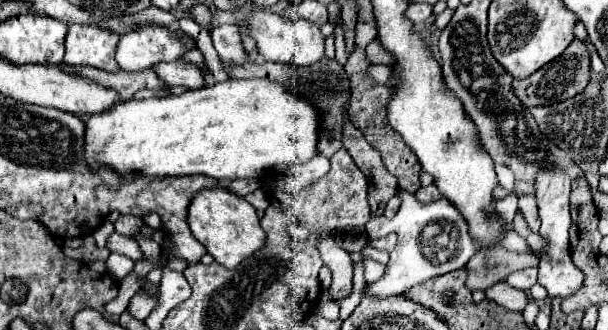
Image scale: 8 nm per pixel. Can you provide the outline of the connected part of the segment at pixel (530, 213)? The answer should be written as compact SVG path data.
M514 189L514 193L517 196L517 199L519 199L517 211L525 217L529 229L531 229L533 233L539 233L541 221L539 221L539 215L537 215L537 203L535 203L535 197L533 197L533 195L525 195L525 193L519 193L517 189Z

